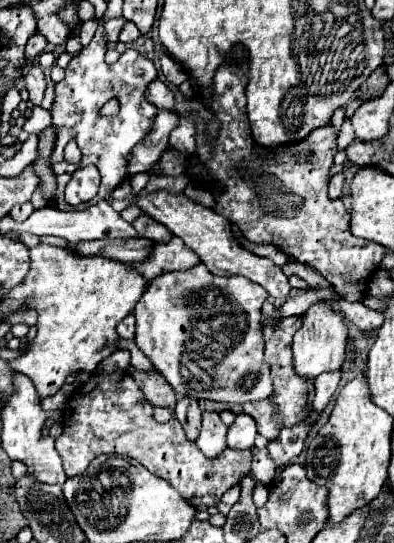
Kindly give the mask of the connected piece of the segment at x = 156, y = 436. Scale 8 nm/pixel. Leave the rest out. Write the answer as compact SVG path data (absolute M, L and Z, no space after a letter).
M116 372L116 376L108 376L108 378L90 378L88 384L78 386L72 396L68 398L68 404L64 408L64 418L62 418L62 426L64 432L56 438L56 450L60 452L62 460L64 460L64 472L66 476L78 476L82 474L88 464L100 456L100 454L116 454L116 456L128 456L134 458L136 462L140 462L148 472L164 478L166 482L170 482L170 486L174 490L178 490L178 494L192 506L216 506L222 498L222 494L226 490L230 490L232 486L236 486L242 478L242 474L250 468L252 456L250 450L232 450L226 448L222 452L220 458L216 460L208 460L194 442L190 442L180 426L178 420L168 420L166 424L158 424L152 418L154 406L148 404L148 400L144 398L144 394L140 392L140 388L136 386L136 382L132 380L132 376L128 372Z

